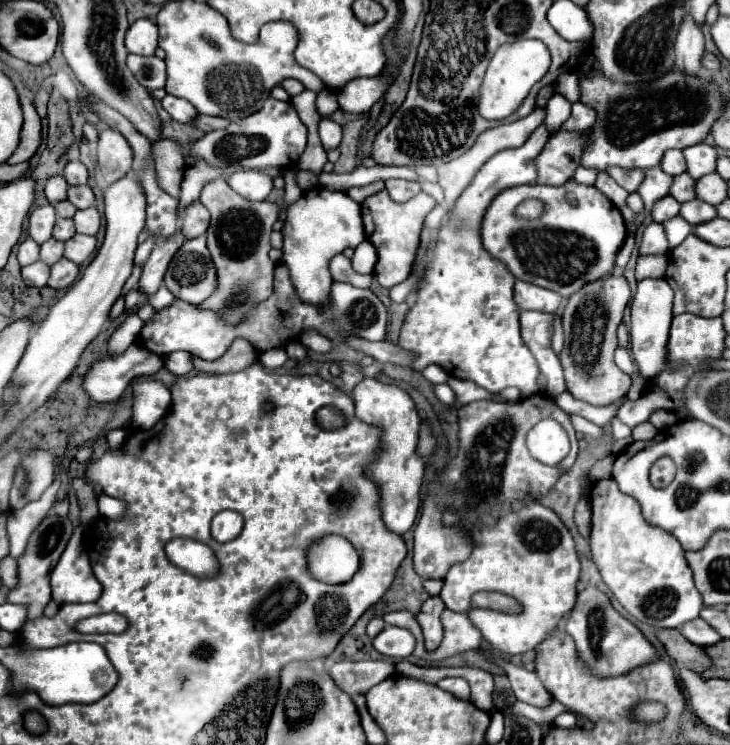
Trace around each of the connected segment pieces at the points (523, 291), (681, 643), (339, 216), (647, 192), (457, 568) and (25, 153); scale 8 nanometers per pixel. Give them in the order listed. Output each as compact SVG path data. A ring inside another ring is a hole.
M516 281L514 299L520 309L534 309L544 313L556 313L562 303L562 297L558 297L558 293L526 281Z
M660 629L658 639L666 647L668 655L678 661L678 667L686 667L696 673L704 673L708 667L712 667L712 659L706 649L684 639L678 629Z
M314 187L306 191L296 203L286 209L286 221L282 227L284 235L284 263L290 269L290 277L296 293L302 301L312 305L328 305L332 275L328 263L334 255L342 253L346 247L356 247L366 239L360 205L352 201L346 193L328 191L324 187Z
M650 169L650 171L646 171L646 179L642 181L642 185L638 189L638 195L644 201L644 211L642 211L642 215L636 215L632 223L628 223L628 231L630 233L634 233L642 225L642 221L650 215L652 205L660 197L666 197L670 193L670 185L672 185L672 175L664 173L662 169Z
M542 503L526 505L518 513L508 513L504 515L494 527L480 527L474 529L474 551L472 555L458 565L452 565L446 577L443 579L444 585L439 594L445 607L452 611L464 611L470 615L474 625L480 629L482 637L496 647L502 655L520 655L530 649L536 649L546 637L550 637L552 631L556 631L560 619L574 609L576 605L576 585L580 577L580 559L574 547L574 539L566 525L560 521L560 517L544 507ZM478 591L500 591L506 595L512 595L522 603L522 613L518 615L506 615L500 611L490 611L490 609L470 609L470 597Z
M16 85L18 93L20 93L20 101L22 101L22 111L24 111L24 125L22 125L22 133L20 133L20 145L16 149L16 153L8 159L10 165L28 161L36 149L40 147L40 117L34 109L34 105L24 97L24 91L20 85Z

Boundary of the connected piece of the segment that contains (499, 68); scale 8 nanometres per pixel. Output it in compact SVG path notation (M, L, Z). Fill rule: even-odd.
M524 39L502 45L494 53L480 87L480 101L478 101L480 115L488 120L503 120L510 116L524 101L532 85L544 77L548 67L550 67L550 53L542 41Z

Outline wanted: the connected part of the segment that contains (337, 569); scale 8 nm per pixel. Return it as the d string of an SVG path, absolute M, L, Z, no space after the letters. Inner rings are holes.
M328 535L310 547L310 569L318 581L346 583L358 571L358 553L346 539Z

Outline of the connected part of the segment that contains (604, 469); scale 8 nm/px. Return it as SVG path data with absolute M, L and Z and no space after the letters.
M604 457L604 459L596 461L596 465L590 469L590 479L598 481L598 479L610 477L612 475L612 463L614 463L614 457Z

